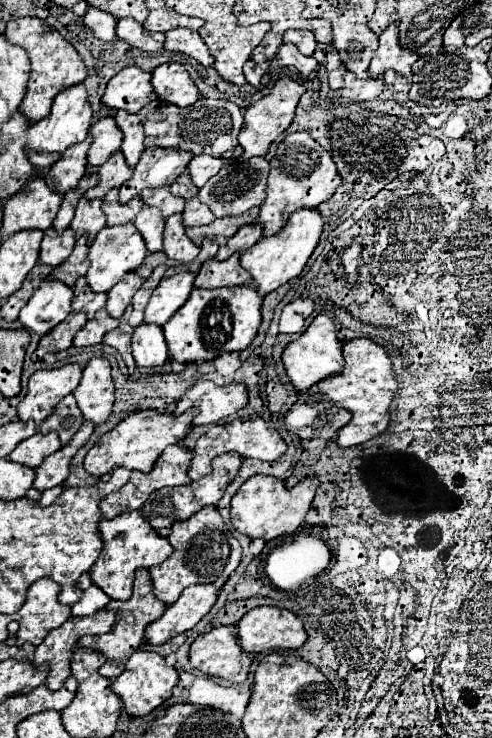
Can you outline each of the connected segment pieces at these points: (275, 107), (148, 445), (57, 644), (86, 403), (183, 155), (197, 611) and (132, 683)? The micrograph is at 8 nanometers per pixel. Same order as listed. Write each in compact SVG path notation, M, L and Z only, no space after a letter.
M281 78L281 80L275 82L273 90L267 96L263 96L261 100L257 100L255 104L251 104L245 110L245 116L243 116L245 122L243 122L243 128L241 128L239 138L237 138L239 144L241 144L241 148L243 148L243 156L241 156L243 160L267 154L271 142L289 128L289 124L291 124L291 120L295 116L297 102L299 102L299 98L301 98L303 92L305 92L303 84L297 84L291 78Z
M153 408L129 414L125 420L121 420L111 432L103 434L99 438L99 442L89 450L87 458L85 458L85 470L93 476L103 476L107 472L111 472L115 466L125 466L129 470L141 470L141 472L149 472L153 468L153 464L157 462L157 458L161 456L161 452L169 446L169 444L177 444L179 440L183 440L189 430L191 430L191 422L193 422L193 410L187 410L185 414L165 414Z
M101 608L95 614L91 614L91 616L71 616L65 624L61 624L59 628L55 628L55 630L49 632L49 636L43 640L43 644L37 646L35 658L33 658L33 664L35 666L41 666L45 662L51 664L51 672L49 672L49 676L45 680L45 684L47 684L49 690L59 690L65 684L65 680L71 676L71 658L73 658L73 652L77 648L79 638L81 636L87 636L87 634L89 636L105 634L105 632L111 630L113 622L115 622L115 612L109 610L109 608Z
M91 358L83 368L83 378L75 388L73 396L83 412L85 420L103 424L113 408L113 378L111 364L105 358Z
M147 148L133 170L133 178L121 186L119 202L129 202L145 188L171 186L191 158L193 154L177 148Z
M195 584L185 588L179 600L171 604L159 620L147 626L145 638L151 644L165 644L177 634L191 630L213 608L217 594L215 584Z
M137 650L125 664L125 670L121 676L115 678L113 682L113 692L123 700L125 712L131 716L147 716L153 708L161 706L169 696L173 686L179 682L177 668L167 666L165 658L155 654L155 652L145 652Z

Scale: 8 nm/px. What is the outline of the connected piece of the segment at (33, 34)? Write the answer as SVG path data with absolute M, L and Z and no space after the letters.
M15 18L7 24L5 36L13 42L19 44L27 50L29 60L31 60L31 78L27 84L27 94L21 102L21 112L25 116L29 116L33 122L39 122L41 118L45 118L51 110L53 98L69 86L75 86L79 82L85 80L87 76L87 68L81 60L81 56L77 54L77 50L73 48L71 42L67 42L55 28L47 26L43 20L39 18Z

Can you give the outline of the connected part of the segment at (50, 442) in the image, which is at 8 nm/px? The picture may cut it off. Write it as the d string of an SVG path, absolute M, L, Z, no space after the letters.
M37 432L35 436L23 440L23 442L9 454L9 458L11 458L13 462L19 462L19 464L25 464L25 466L37 468L37 466L41 466L41 462L43 462L47 456L55 454L59 448L61 448L61 442L59 442L57 432L49 432L49 434Z

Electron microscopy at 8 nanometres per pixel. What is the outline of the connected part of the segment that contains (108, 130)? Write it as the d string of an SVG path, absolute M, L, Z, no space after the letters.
M111 116L97 120L91 126L89 132L93 136L93 144L89 148L89 164L91 166L101 166L101 164L105 164L109 160L109 156L113 152L117 152L121 148L123 134L117 128L115 118L111 118Z

